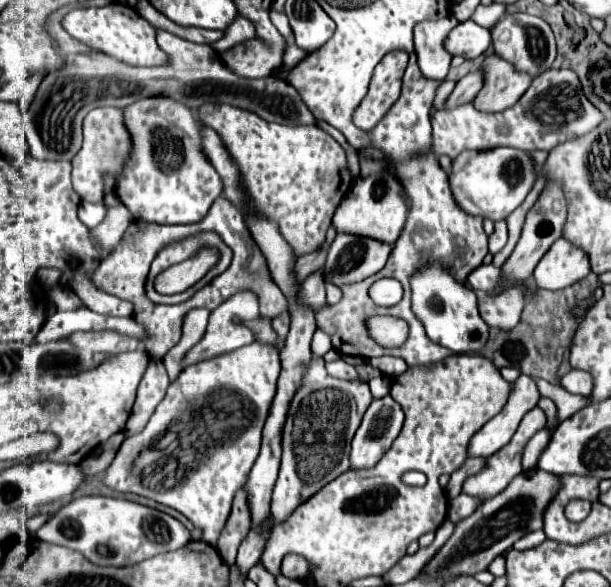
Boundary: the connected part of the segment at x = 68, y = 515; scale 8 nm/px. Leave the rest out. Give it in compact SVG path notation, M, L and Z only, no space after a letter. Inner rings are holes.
M77 497L53 515L35 535L41 541L75 549L95 565L111 567L133 565L159 553L175 551L191 541L189 531L171 515L111 497Z

